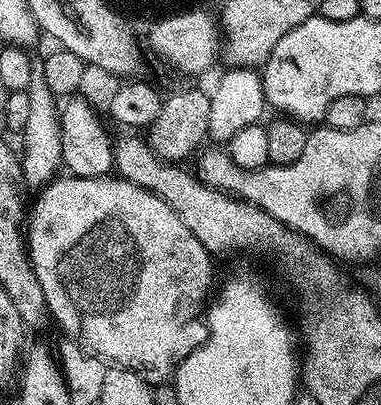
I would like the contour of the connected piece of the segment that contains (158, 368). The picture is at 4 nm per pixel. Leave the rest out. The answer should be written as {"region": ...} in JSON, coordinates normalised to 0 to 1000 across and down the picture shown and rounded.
{"region":[[[155,432],[131,454],[115,459],[102,486],[92,496],[92,519],[76,526],[76,563],[66,575],[71,612],[81,627],[81,654],[92,662],[97,699],[108,699],[108,719],[118,719],[123,770],[168,812],[173,830],[215,857],[236,879],[265,881],[289,891],[297,901],[312,901],[320,911],[336,911],[362,926],[373,941],[409,946],[451,928],[465,901],[459,881],[459,830],[509,788],[512,780],[535,770],[546,751],[543,731],[564,704],[564,654],[559,630],[546,620],[528,590],[465,541],[454,511],[433,501],[412,479],[394,477],[386,467],[360,462],[349,452],[315,442],[302,432],[278,437],[189,437]]]}

